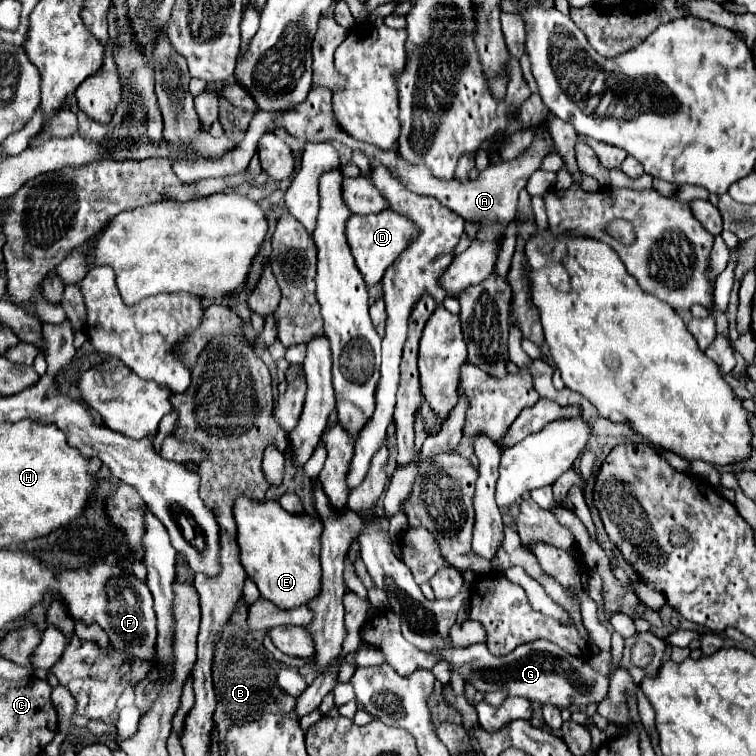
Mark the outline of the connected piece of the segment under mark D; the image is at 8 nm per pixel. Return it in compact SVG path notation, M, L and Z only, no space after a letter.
M383 210L379 214L365 214L365 216L353 214L345 224L345 236L357 262L357 268L365 278L365 284L375 286L381 280L387 266L393 264L393 260L409 246L411 238L417 236L417 228L401 214L393 210Z

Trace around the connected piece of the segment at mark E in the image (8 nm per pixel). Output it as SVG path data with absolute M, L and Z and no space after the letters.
M239 494L233 506L237 522L237 544L241 550L241 564L247 576L257 584L261 598L271 600L283 610L307 604L321 586L321 542L319 530L323 524L311 514L291 514L281 508L277 500L253 500Z

